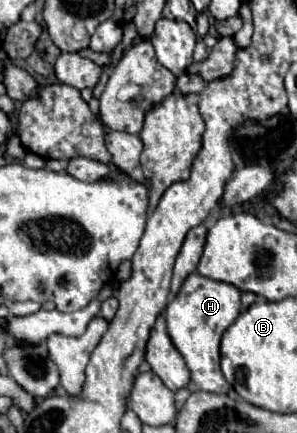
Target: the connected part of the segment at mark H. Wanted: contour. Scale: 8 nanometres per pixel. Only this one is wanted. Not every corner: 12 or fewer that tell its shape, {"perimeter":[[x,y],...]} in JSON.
{"perimeter":[[191,273],[165,309],[189,391],[229,393],[219,341],[241,291]]}

